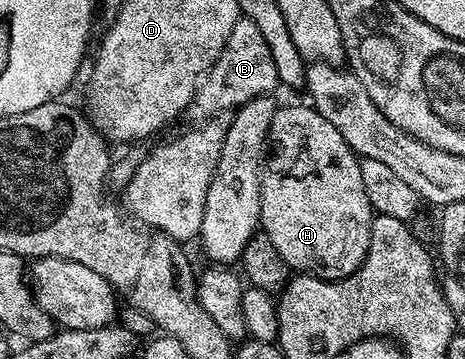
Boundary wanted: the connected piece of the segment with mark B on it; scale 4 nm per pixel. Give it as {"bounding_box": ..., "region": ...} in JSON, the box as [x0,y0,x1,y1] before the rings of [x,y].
{"bounding_box":[188,18,279,122],"region":[[[240,18],[236,26],[232,26],[232,34],[228,34],[228,42],[224,50],[220,50],[220,58],[207,70],[198,82],[194,97],[190,100],[188,116],[194,122],[205,122],[213,117],[233,113],[244,102],[252,102],[257,96],[268,96],[279,87],[276,66],[272,62],[272,54],[264,42],[260,30],[250,20]]]}

